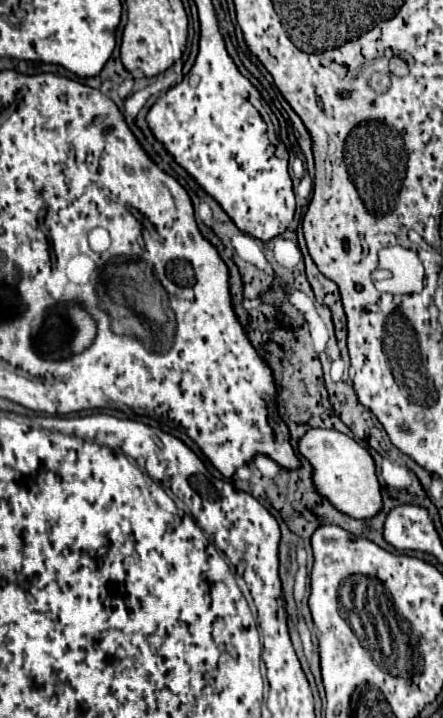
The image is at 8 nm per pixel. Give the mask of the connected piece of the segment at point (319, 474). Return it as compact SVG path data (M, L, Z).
M315 428L299 440L299 452L313 464L313 482L329 502L351 518L373 518L383 508L381 484L375 474L375 460L365 446L337 430Z

